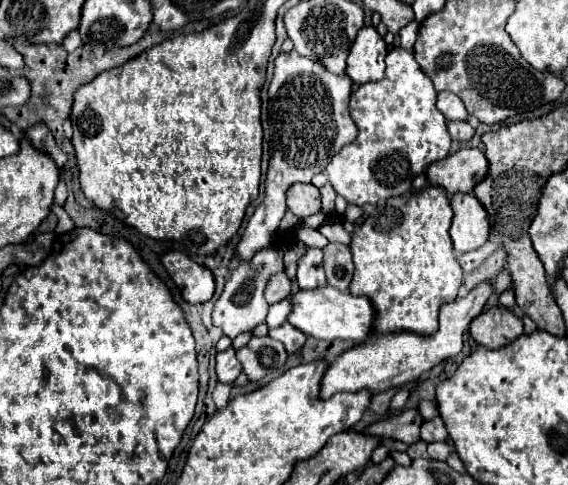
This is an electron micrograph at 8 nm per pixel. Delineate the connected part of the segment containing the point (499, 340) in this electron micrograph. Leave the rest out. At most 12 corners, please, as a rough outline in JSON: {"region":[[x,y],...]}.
{"region":[[508,307],[482,311],[470,335],[498,349],[522,335]]}

